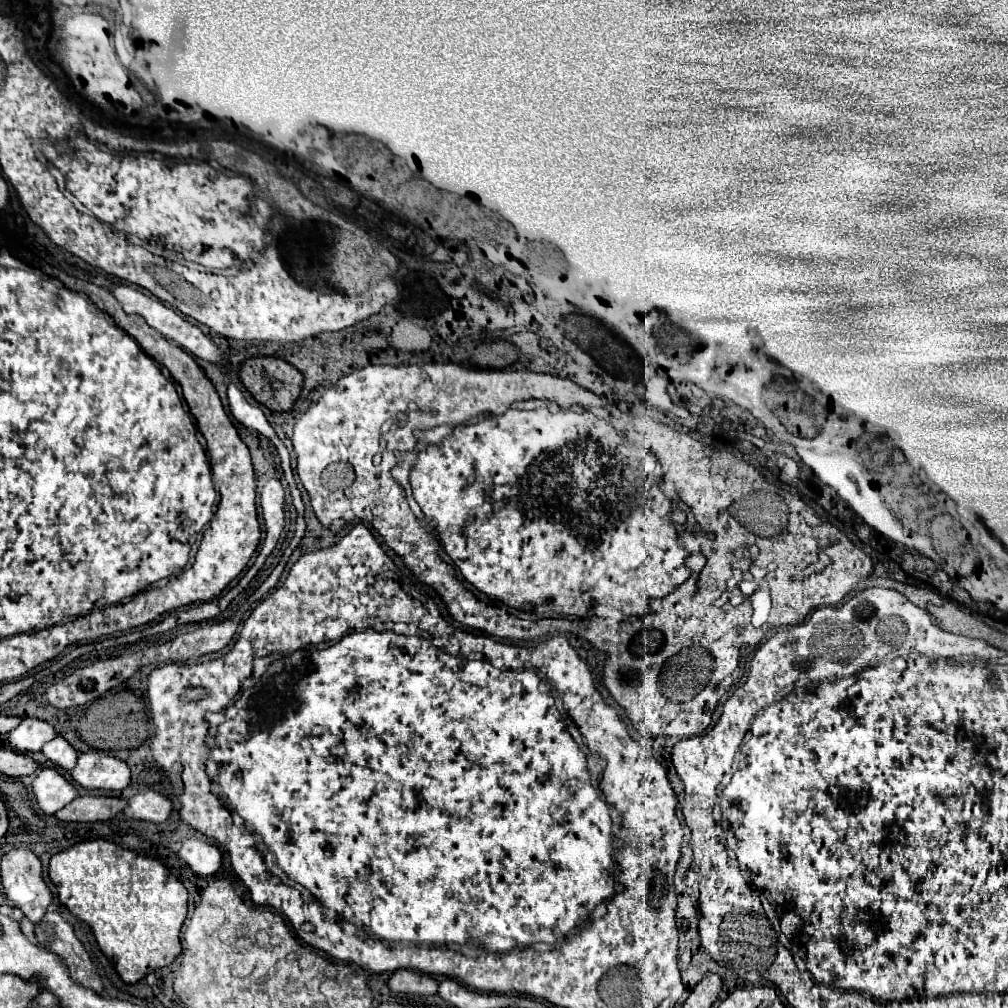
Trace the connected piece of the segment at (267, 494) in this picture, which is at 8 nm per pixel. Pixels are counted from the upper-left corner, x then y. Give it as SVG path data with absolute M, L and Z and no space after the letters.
M268 480L260 492L260 506L262 506L262 516L264 516L264 524L266 524L266 538L262 542L262 548L254 560L254 564L248 568L248 572L240 578L240 582L236 586L232 586L226 594L222 594L218 602L220 610L226 610L226 606L230 606L230 598L238 598L238 594L242 594L242 590L246 590L246 586L250 586L250 578L254 578L254 574L258 574L258 570L262 570L266 558L270 556L270 552L274 550L280 532L284 528L284 488L278 480Z

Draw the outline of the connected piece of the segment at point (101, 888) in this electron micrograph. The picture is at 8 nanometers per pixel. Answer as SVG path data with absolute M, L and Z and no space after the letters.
M92 840L72 846L72 860L52 860L48 874L52 884L58 888L58 900L92 928L94 938L106 958L110 958L120 970L128 970L128 982L134 984L152 970L170 966L182 952L180 928L186 918L188 892L158 860L124 850L106 840Z

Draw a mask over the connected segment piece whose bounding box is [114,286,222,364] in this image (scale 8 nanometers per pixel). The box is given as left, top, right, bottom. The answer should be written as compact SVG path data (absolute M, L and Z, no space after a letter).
M118 286L118 288L114 290L114 296L116 296L116 300L122 304L122 308L124 308L126 314L138 314L138 316L142 316L142 318L144 318L152 328L156 328L162 336L174 340L178 346L186 348L190 354L194 354L194 356L198 356L198 358L204 358L204 360L208 360L208 362L218 362L218 364L222 362L222 354L220 354L220 350L210 342L210 338L206 338L194 324L190 324L186 318L182 318L180 314L176 314L172 308L164 306L162 302L158 302L158 298L150 298L150 296L138 292L138 290L130 288L130 286Z

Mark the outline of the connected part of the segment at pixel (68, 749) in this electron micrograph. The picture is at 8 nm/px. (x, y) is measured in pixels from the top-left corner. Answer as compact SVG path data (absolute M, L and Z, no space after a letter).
M56 736L54 740L46 742L46 746L42 746L42 754L56 766L56 768L62 768L62 770L72 770L76 760L78 760L78 752L62 738L62 736Z

